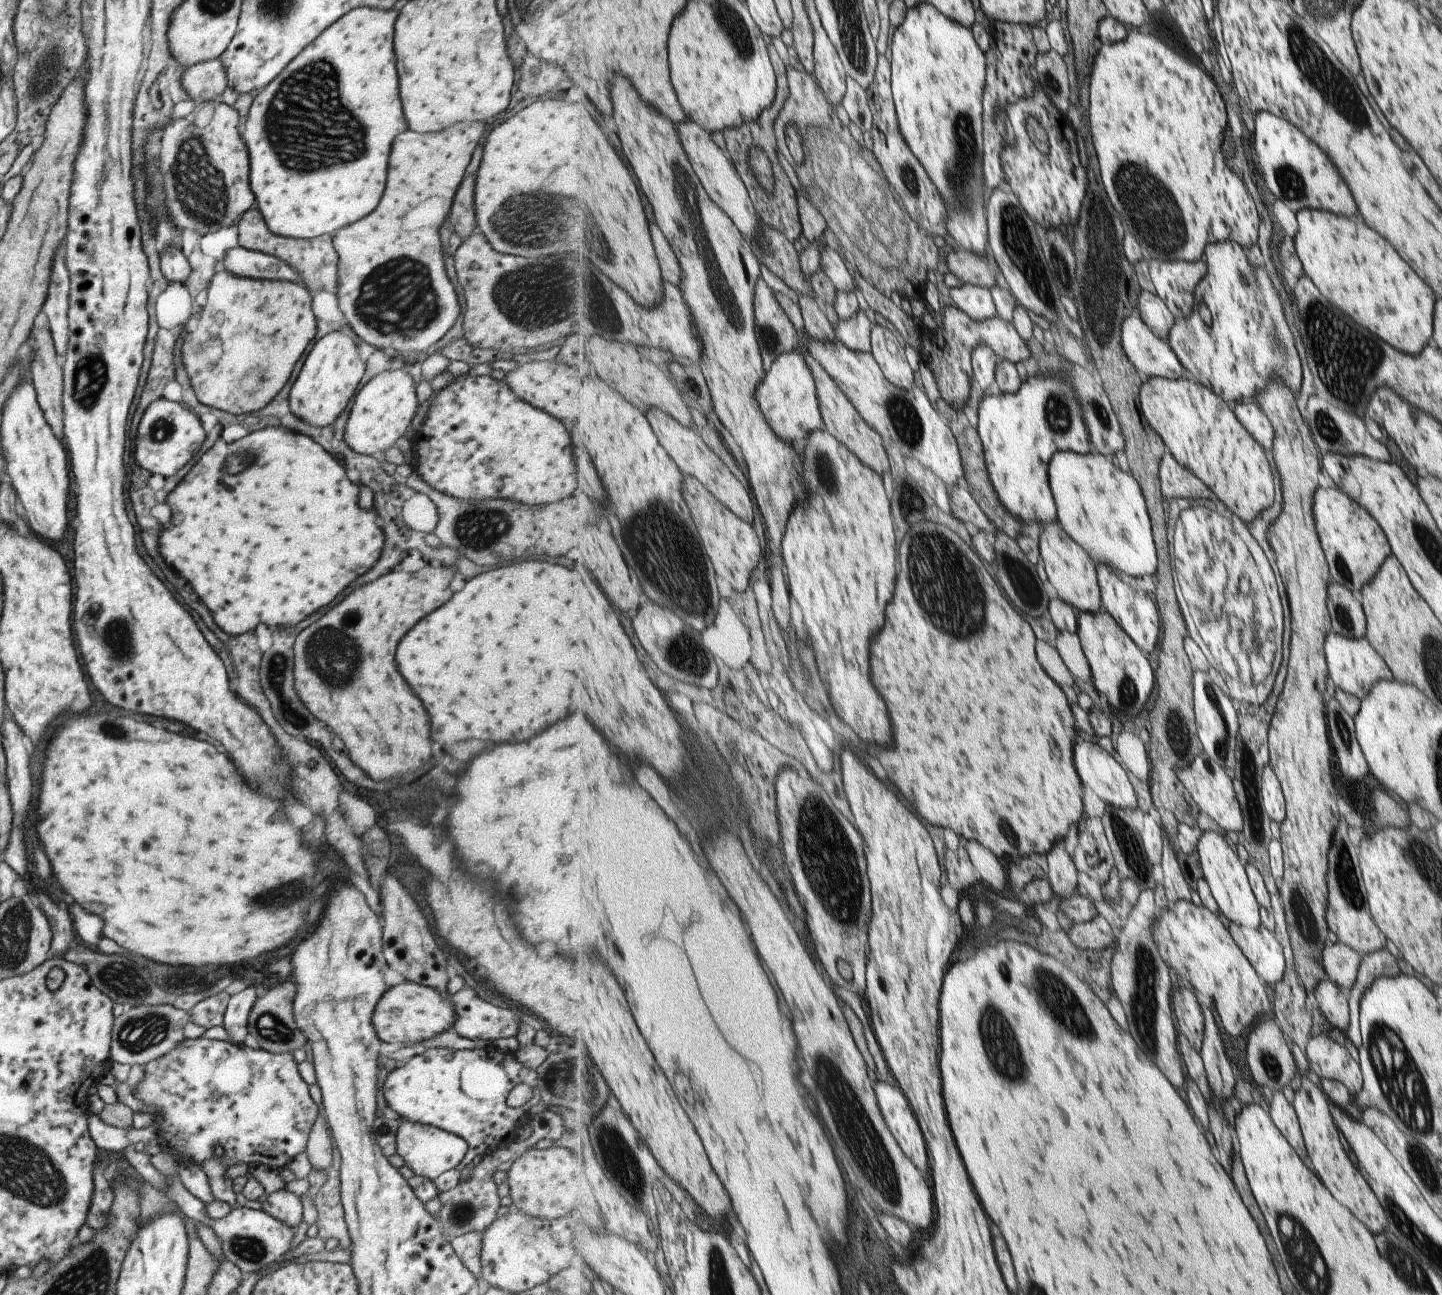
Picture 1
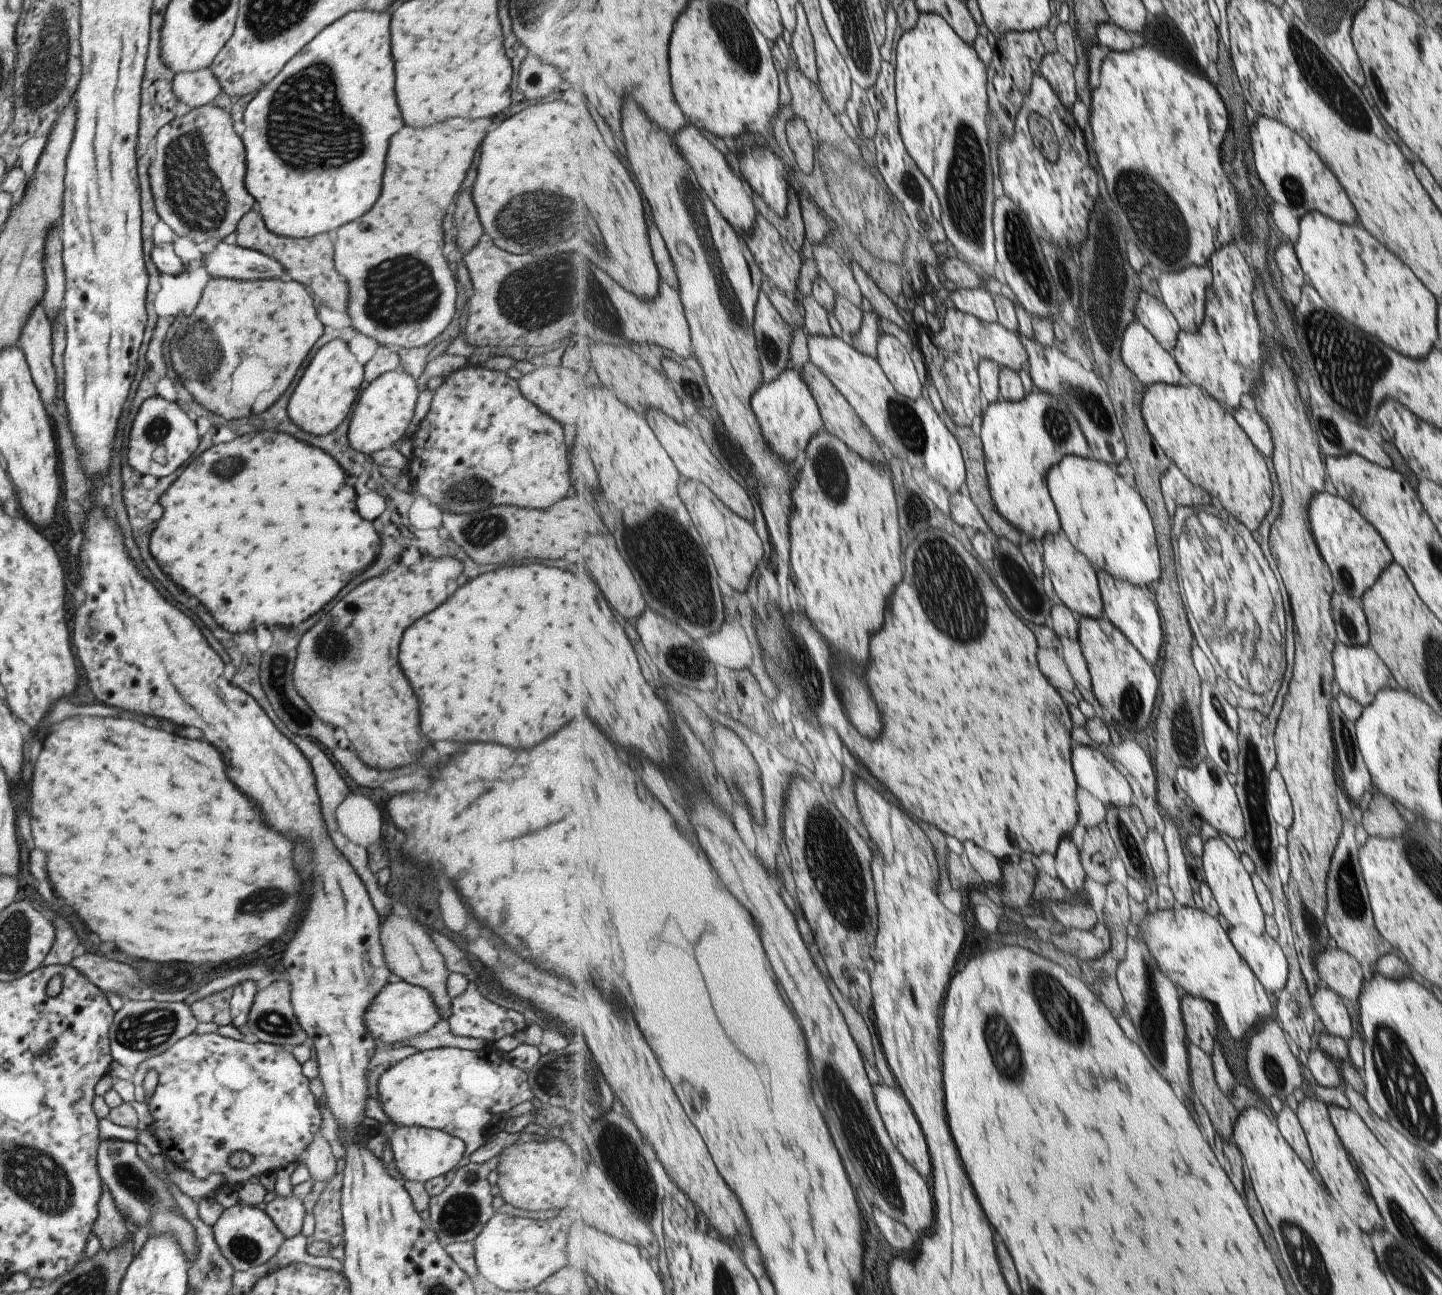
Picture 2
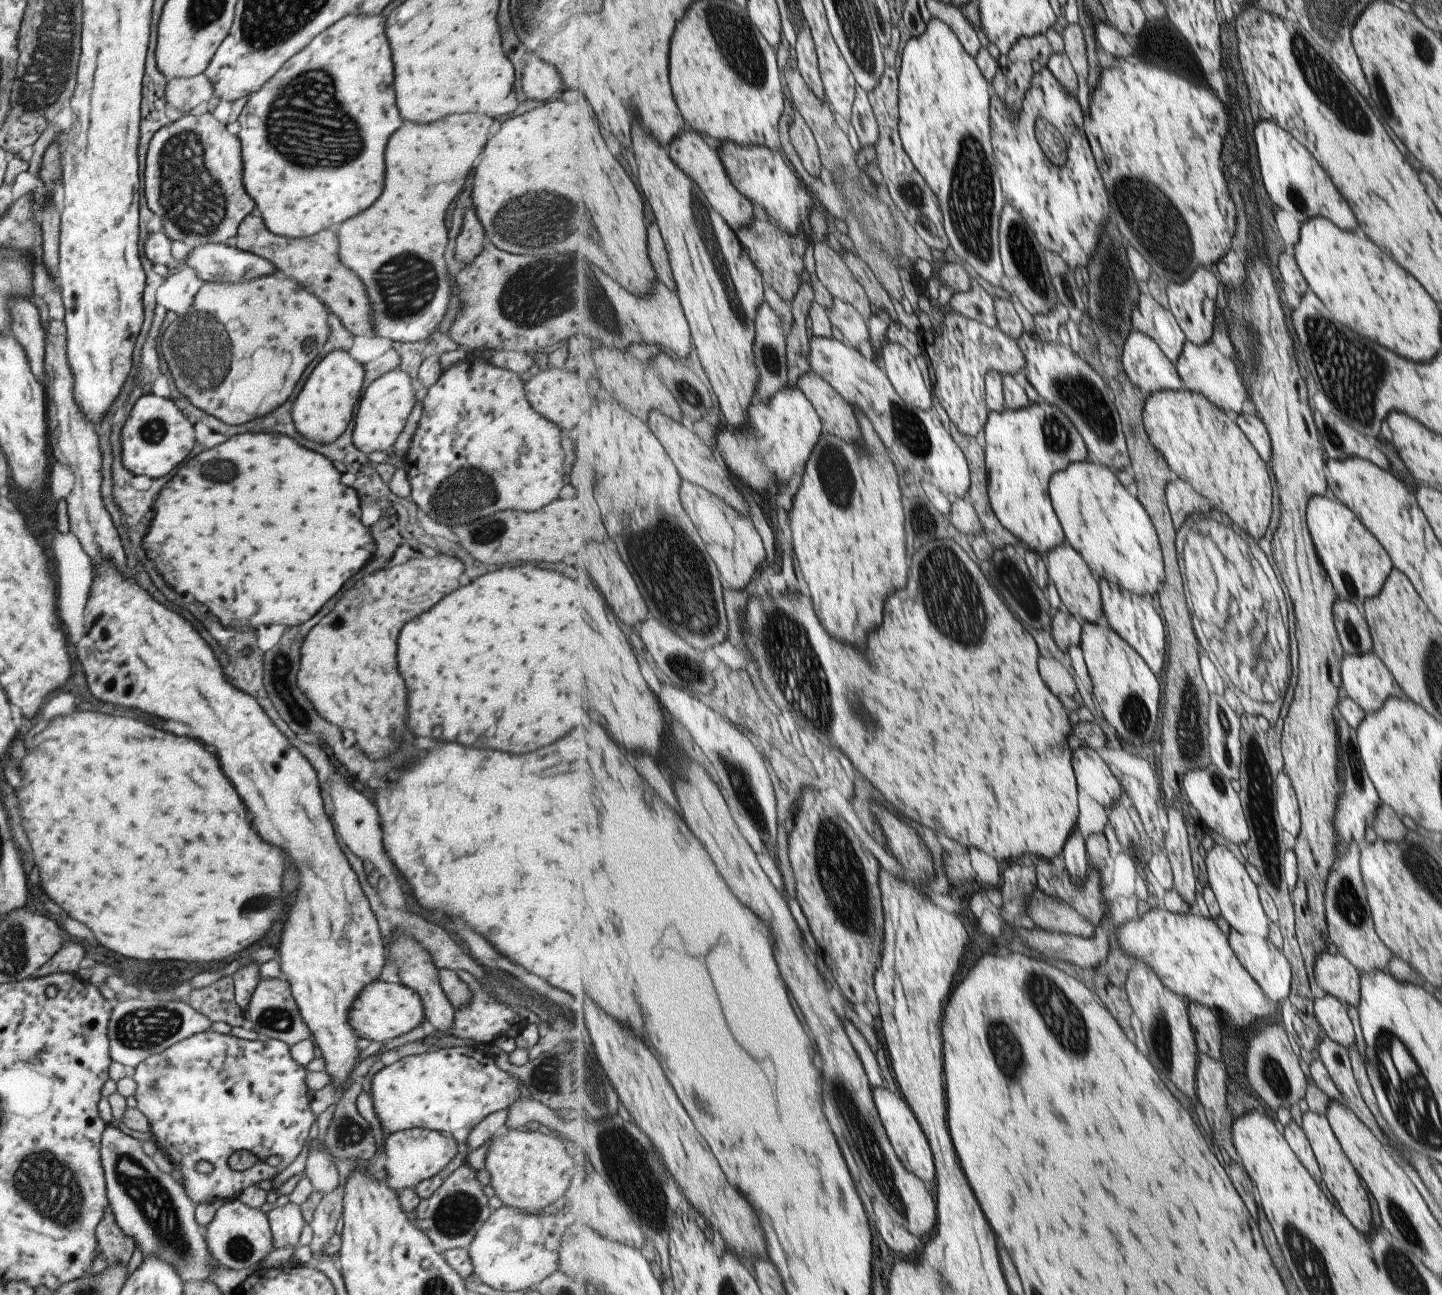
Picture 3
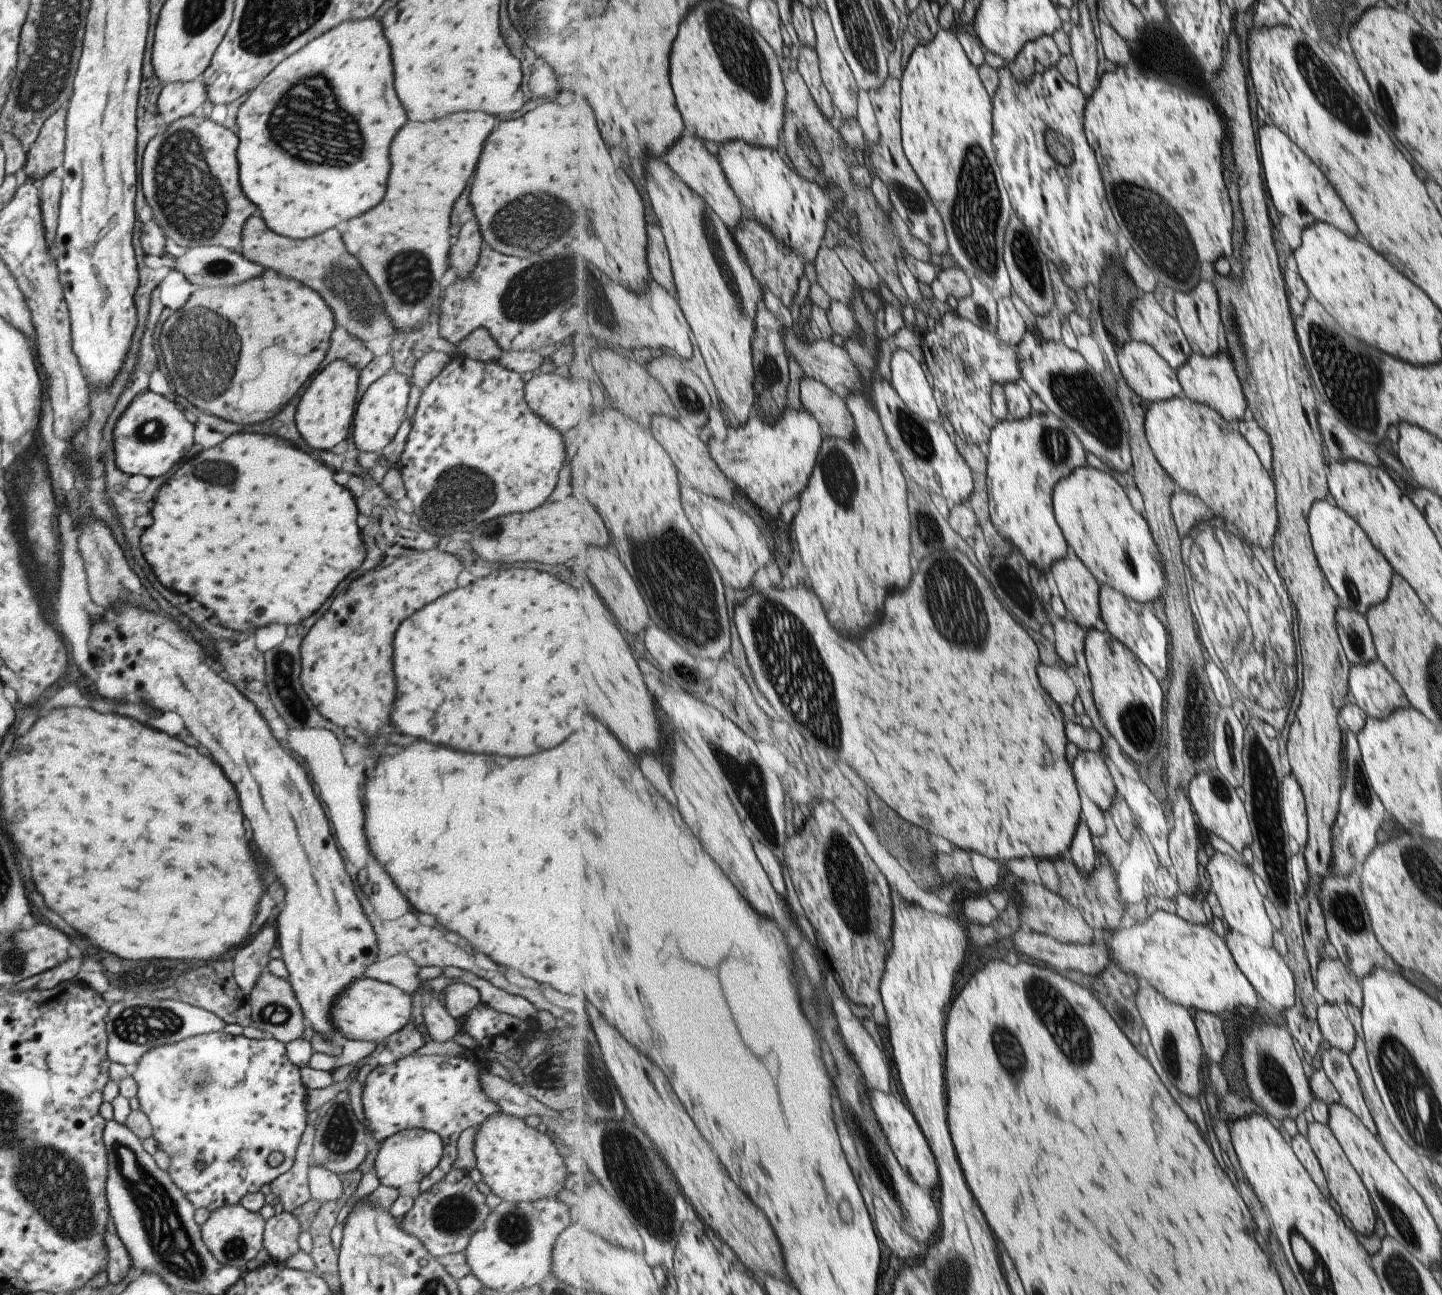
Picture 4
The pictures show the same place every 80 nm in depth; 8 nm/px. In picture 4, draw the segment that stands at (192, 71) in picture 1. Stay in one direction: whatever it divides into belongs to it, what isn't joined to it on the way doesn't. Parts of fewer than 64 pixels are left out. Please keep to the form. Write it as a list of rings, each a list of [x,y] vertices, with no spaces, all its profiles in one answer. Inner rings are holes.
[[[200,78],[184,83],[169,83],[162,86],[157,95],[156,113],[161,122],[169,124],[178,118],[191,115],[205,99],[206,90]]]

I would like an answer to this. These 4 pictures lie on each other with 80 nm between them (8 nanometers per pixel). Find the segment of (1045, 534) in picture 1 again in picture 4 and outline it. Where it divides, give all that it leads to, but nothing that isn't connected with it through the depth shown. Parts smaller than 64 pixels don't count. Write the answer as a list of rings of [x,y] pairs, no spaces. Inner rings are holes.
[[[1069,546],[1067,556],[1053,564],[1051,572],[1059,589],[1061,599],[1066,606],[1066,610],[1073,617],[1073,621],[1086,630],[1095,628],[1096,630],[1101,630],[1101,632],[1108,631],[1107,624],[1103,621],[1102,616],[1101,586],[1094,573],[1083,563],[1083,560],[1079,558],[1071,546]]]

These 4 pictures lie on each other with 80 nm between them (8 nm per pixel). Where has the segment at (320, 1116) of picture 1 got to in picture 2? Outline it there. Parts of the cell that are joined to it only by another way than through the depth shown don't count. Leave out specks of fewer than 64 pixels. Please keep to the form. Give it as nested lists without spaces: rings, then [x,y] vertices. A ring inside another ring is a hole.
[[[320,1136],[314,1137],[303,1152],[302,1162],[313,1181],[325,1183],[335,1174],[336,1164],[330,1145]]]

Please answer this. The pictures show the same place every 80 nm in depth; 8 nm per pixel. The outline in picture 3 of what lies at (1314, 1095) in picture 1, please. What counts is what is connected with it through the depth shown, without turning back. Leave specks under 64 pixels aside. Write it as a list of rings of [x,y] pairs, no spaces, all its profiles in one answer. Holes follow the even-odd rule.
[[[1308,1110],[1306,1113],[1302,1114],[1301,1120],[1301,1128],[1303,1132],[1306,1133],[1306,1139],[1310,1143],[1318,1167],[1321,1169],[1325,1188],[1327,1188],[1329,1194],[1335,1198],[1339,1210],[1351,1223],[1351,1226],[1356,1228],[1361,1234],[1369,1234],[1369,1230],[1371,1230],[1371,1206],[1369,1206],[1367,1192],[1365,1192],[1365,1188],[1363,1188],[1361,1180],[1359,1180],[1359,1176],[1355,1174],[1355,1170],[1353,1170],[1353,1166],[1351,1166],[1351,1163],[1347,1160],[1345,1153],[1341,1150],[1340,1144],[1334,1137],[1327,1119],[1323,1115],[1314,1114]]]

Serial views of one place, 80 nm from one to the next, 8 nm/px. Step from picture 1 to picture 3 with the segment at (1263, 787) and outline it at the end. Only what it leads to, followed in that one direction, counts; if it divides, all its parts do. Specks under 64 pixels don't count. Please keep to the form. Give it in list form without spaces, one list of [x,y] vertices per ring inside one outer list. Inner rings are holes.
[[[1283,771],[1277,773],[1273,779],[1271,804],[1273,804],[1273,816],[1277,824],[1296,838],[1300,829],[1298,802],[1290,780]]]

